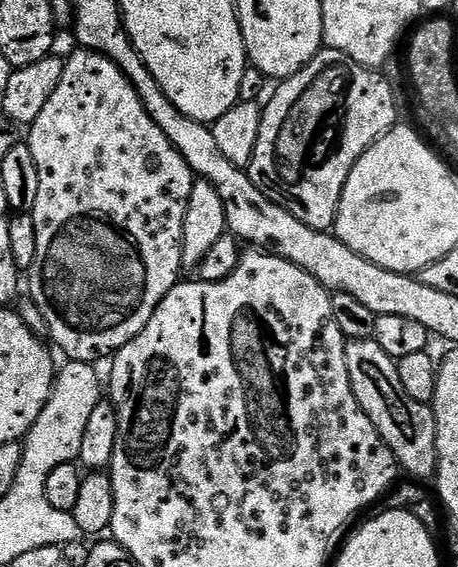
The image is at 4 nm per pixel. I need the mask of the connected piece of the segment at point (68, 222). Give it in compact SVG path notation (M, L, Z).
M78 48L77 53L64 58L63 79L59 79L59 87L51 91L51 99L47 99L47 107L39 111L39 119L35 119L27 129L27 144L35 159L35 167L39 171L39 196L35 198L33 222L35 223L35 263L27 270L29 277L28 296L35 299L39 311L43 311L43 319L47 319L49 337L52 344L62 349L70 361L88 361L97 363L100 357L112 358L151 319L151 315L159 307L159 303L179 283L183 273L181 264L181 240L183 239L183 215L187 215L187 199L191 199L191 187L195 174L191 167L171 147L171 139L159 131L155 119L147 115L135 87L123 75L123 71L111 59L102 53L90 49Z

